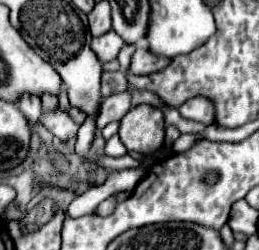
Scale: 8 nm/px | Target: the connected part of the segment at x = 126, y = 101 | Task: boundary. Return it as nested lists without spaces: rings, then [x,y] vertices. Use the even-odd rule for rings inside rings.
[[[127,91],[107,97],[101,105],[101,115],[97,119],[97,127],[103,129],[111,121],[121,121],[121,117],[129,111],[129,107],[131,107],[131,95]]]

